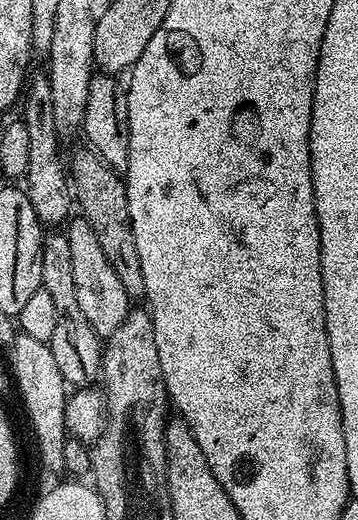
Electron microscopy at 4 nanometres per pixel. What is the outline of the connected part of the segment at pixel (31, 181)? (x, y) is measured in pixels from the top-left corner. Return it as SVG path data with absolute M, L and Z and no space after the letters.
M40 73L29 80L27 84L22 106L24 114L22 120L26 131L29 132L29 160L24 176L24 190L34 207L35 214L41 224L48 227L61 221L65 222L70 215L70 203L72 207L72 195L68 182L66 167L62 165L60 157L60 132L54 119L54 101L51 96L50 83L47 74Z

